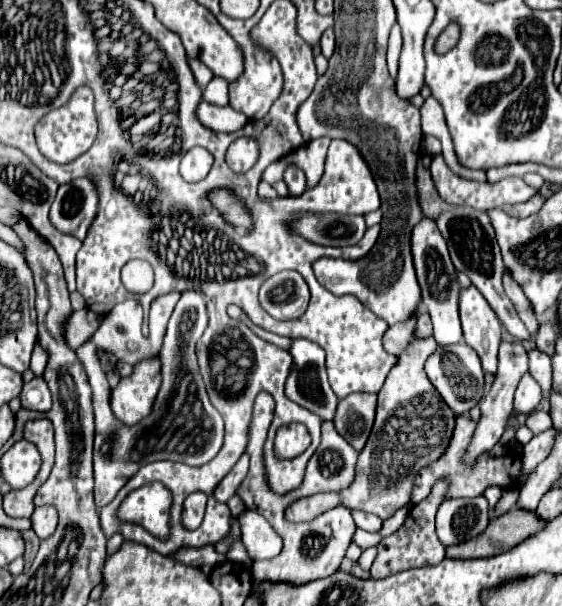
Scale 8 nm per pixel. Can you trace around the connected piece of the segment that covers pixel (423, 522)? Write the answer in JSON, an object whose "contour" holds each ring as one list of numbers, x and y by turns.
{"contour":[[446,479,436,481,432,485,430,495,410,509,404,525,396,533,384,537,378,543,378,557,376,557,376,561,372,563,372,569,370,569,372,579,386,579,386,577,400,573,404,569,436,565,444,559,444,545,440,545,436,531,434,531,434,515,436,515,438,507,442,505,442,501,446,499,446,493,448,493,448,481]]}

